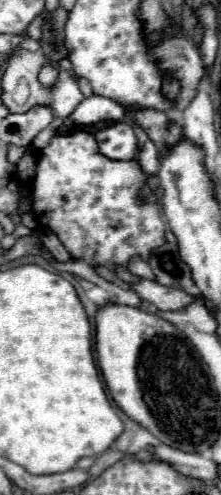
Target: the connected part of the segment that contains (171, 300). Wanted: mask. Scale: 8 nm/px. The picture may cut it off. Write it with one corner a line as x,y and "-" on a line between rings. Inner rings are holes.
139,280
131,284
131,290
137,292
141,300
155,304
159,310
179,310
193,300
193,296
187,296
183,290
163,286
155,280

